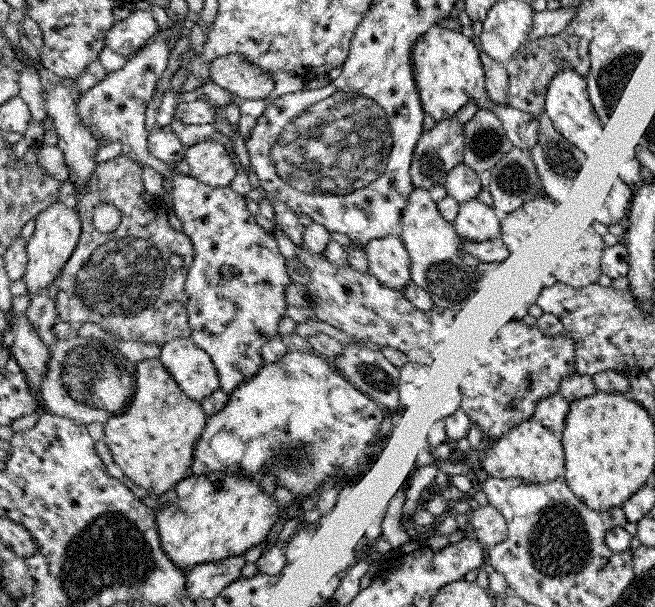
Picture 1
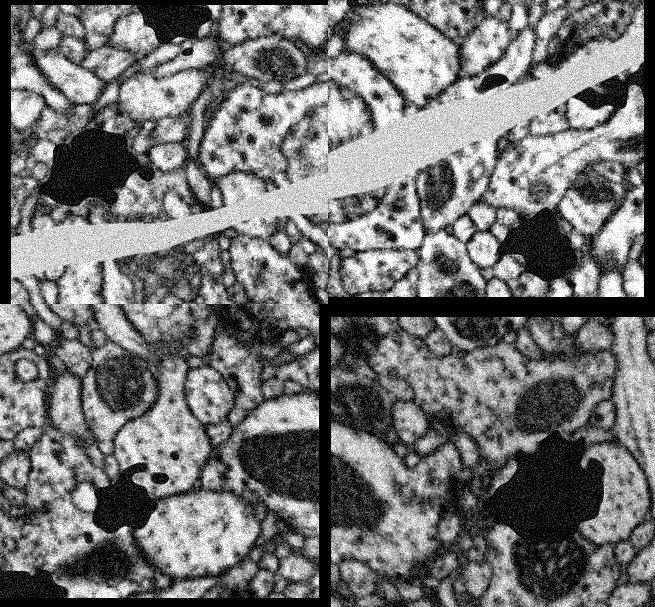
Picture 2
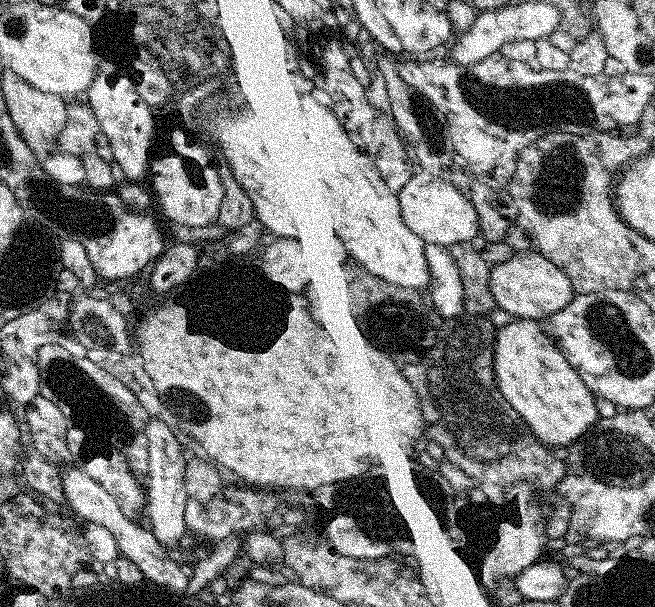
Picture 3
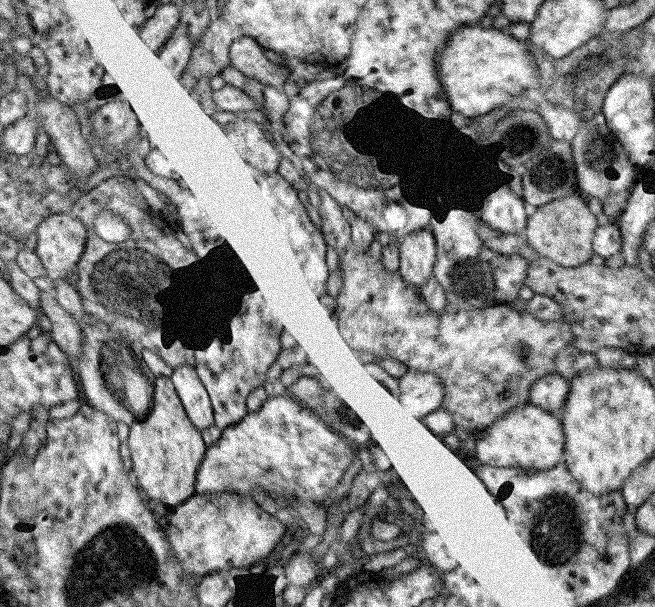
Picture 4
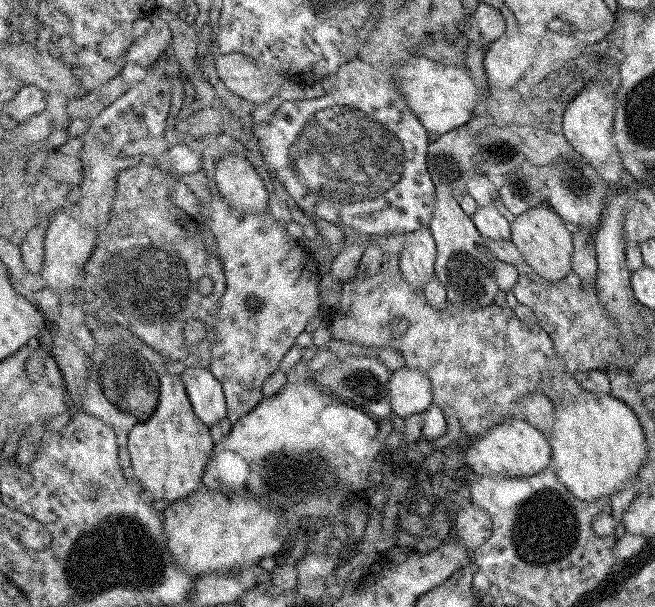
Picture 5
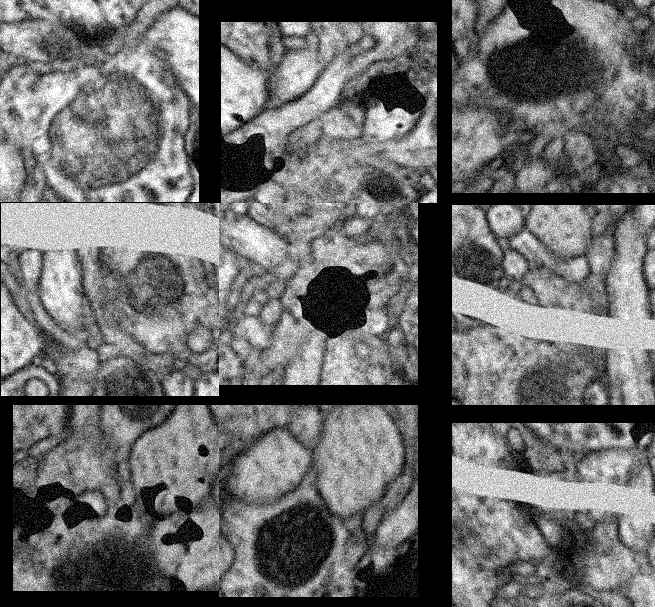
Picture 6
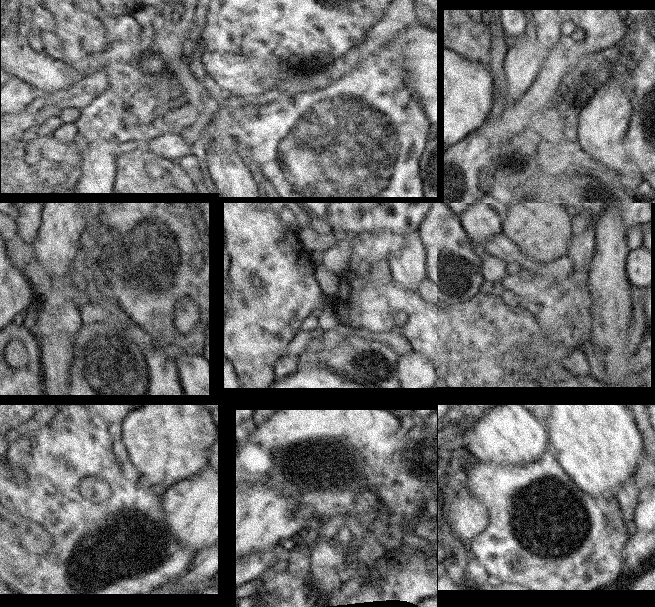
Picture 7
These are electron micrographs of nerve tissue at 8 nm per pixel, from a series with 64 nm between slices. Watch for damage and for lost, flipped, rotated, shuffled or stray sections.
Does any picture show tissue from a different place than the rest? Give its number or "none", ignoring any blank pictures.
3

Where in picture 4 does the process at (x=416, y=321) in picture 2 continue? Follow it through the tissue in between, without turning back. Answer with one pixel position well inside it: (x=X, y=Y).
(x=418, y=255)

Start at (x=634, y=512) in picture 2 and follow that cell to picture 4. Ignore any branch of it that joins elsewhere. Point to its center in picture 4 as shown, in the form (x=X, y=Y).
(x=614, y=418)

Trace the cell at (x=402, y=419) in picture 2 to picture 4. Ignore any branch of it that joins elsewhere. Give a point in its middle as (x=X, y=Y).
(x=424, y=391)

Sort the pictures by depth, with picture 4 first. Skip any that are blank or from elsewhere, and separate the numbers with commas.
4, 1, 5, 7, 6, 2

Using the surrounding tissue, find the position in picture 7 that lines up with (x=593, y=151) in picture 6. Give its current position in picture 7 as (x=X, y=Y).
(x=379, y=547)

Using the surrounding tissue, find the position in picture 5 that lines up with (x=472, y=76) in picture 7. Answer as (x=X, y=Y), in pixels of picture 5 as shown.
(x=450, y=80)

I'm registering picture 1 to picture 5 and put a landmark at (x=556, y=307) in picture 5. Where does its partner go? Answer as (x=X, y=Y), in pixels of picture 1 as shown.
(x=582, y=311)

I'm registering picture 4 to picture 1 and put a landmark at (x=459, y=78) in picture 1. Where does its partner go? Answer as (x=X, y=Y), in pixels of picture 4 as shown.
(x=494, y=78)

